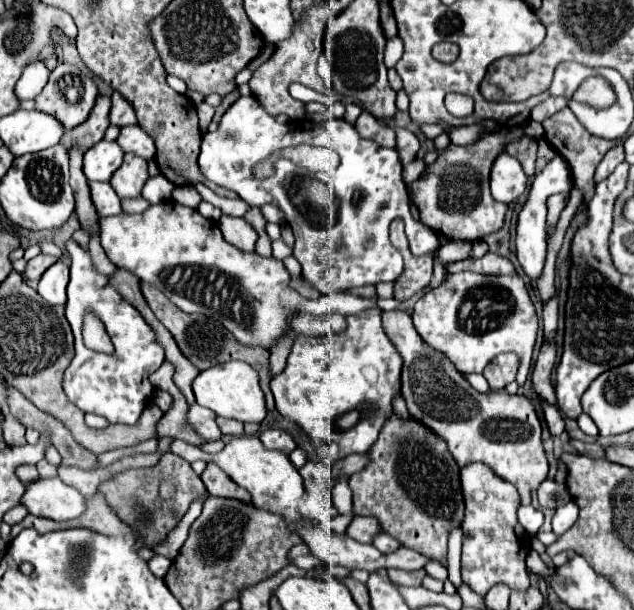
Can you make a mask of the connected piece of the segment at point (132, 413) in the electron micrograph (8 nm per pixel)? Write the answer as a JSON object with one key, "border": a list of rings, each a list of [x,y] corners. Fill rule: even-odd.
{"border":[[[75,239],[65,243],[71,255],[71,281],[67,287],[67,321],[71,323],[75,335],[75,357],[73,365],[67,367],[63,389],[71,403],[75,403],[85,413],[97,413],[109,419],[111,423],[137,423],[141,411],[145,409],[153,387],[149,375],[163,363],[161,345],[155,339],[153,329],[145,323],[141,313],[117,293],[109,283],[109,277],[95,271],[89,249],[77,245]],[[87,309],[93,309],[95,315],[105,323],[105,329],[115,345],[111,354],[91,351],[85,347],[81,337],[81,321]]]}

